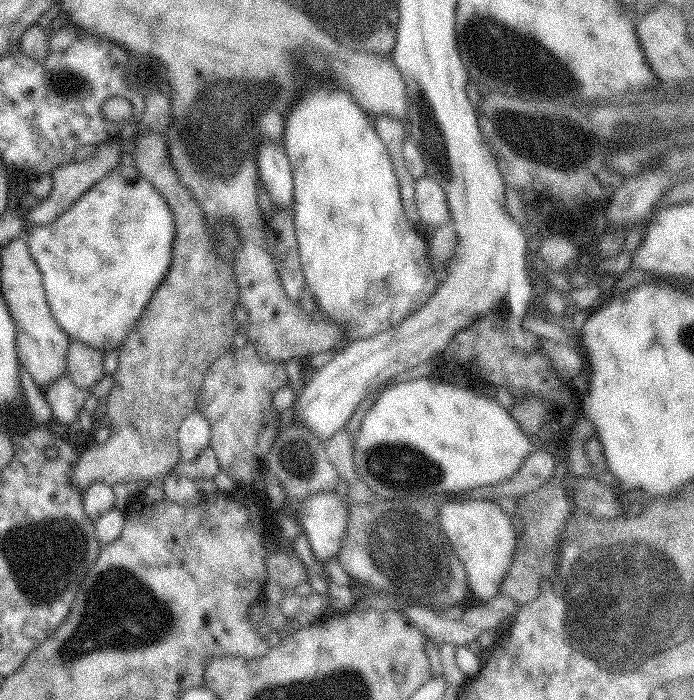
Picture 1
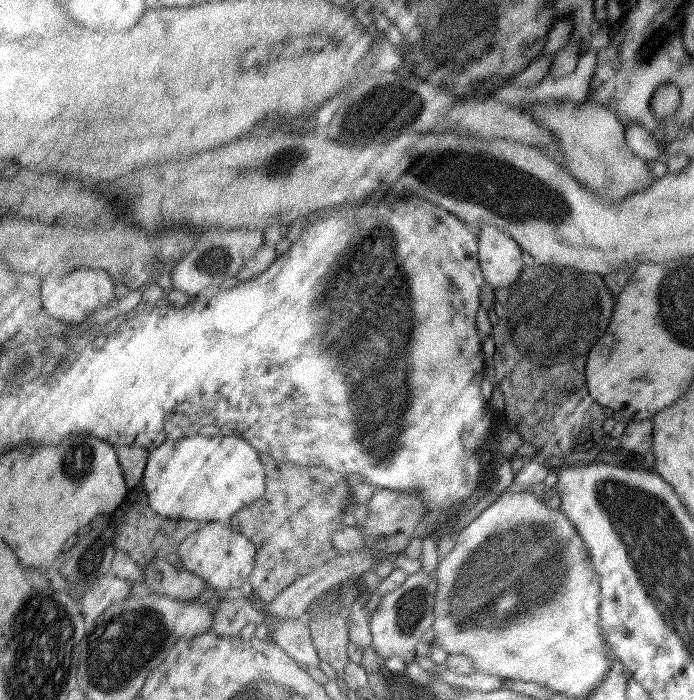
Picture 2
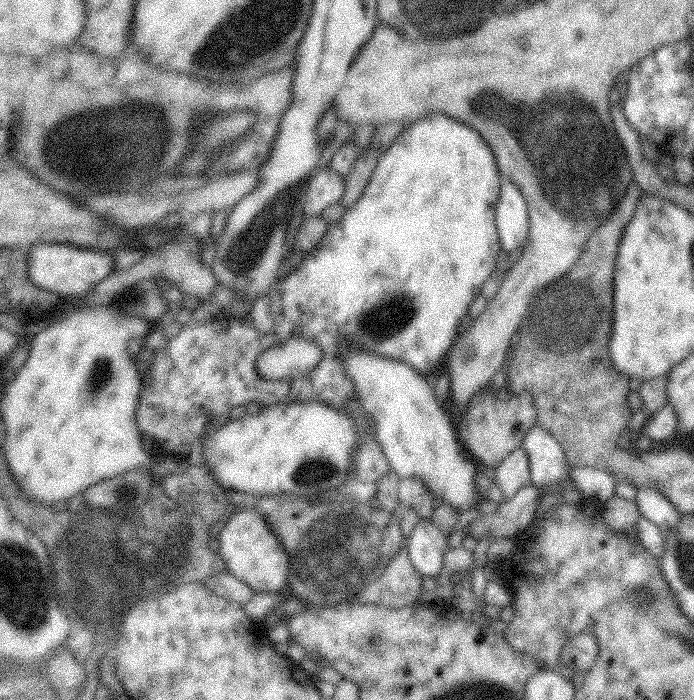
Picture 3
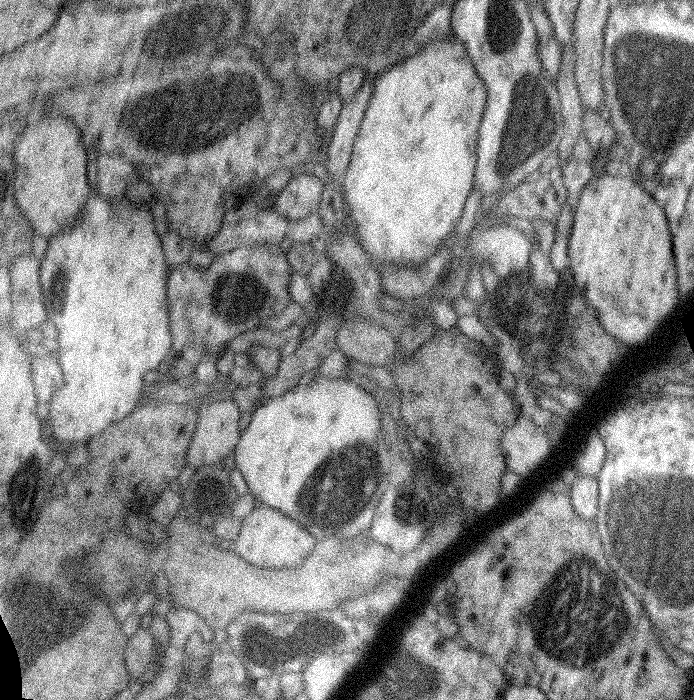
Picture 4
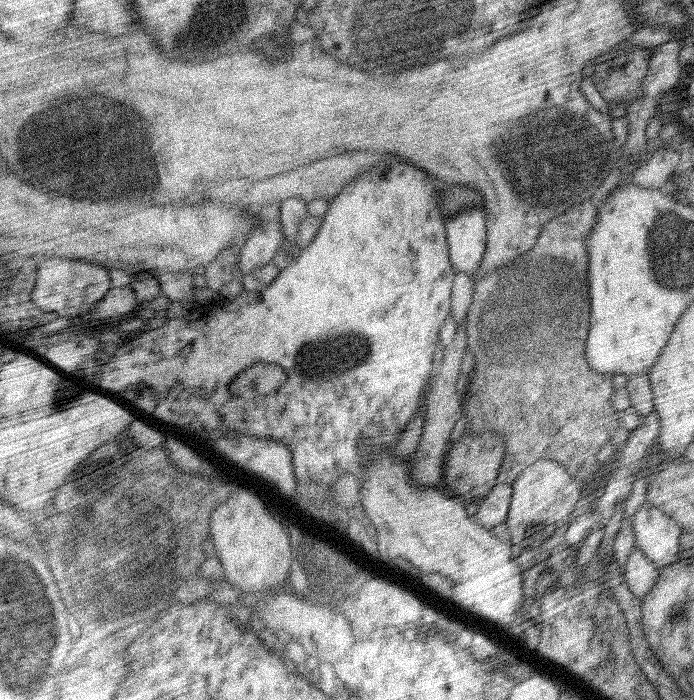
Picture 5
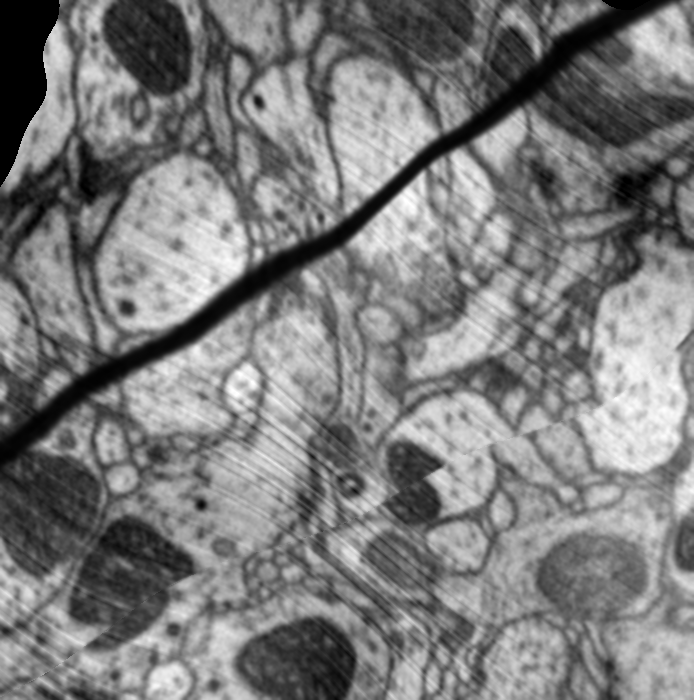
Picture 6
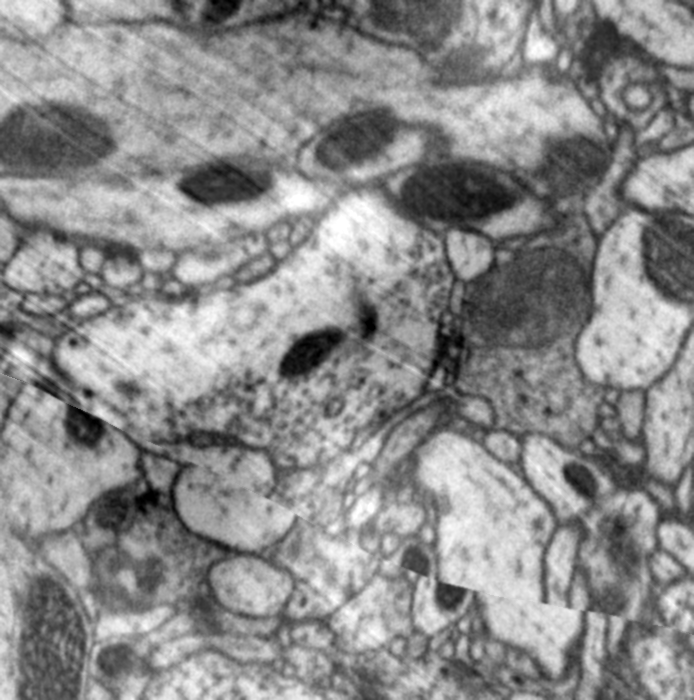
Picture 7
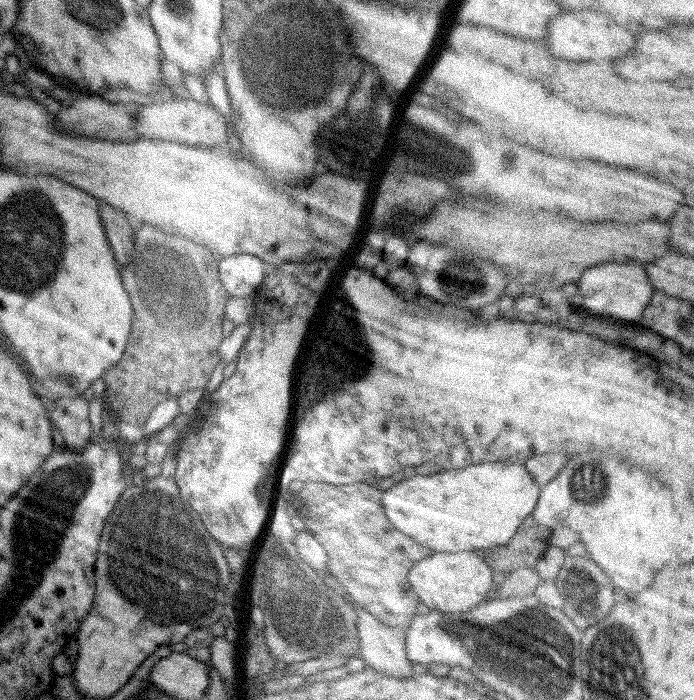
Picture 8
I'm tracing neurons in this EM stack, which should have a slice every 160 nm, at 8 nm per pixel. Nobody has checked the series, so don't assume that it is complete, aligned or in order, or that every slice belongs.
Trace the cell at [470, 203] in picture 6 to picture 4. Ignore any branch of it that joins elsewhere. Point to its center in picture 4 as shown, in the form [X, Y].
[304, 199]

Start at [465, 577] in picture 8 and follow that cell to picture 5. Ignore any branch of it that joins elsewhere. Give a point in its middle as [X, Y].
[255, 551]

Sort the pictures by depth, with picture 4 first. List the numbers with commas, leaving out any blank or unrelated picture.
4, 6, 1, 3, 5, 7, 2, 8

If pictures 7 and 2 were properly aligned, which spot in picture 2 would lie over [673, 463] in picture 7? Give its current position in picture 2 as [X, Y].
[684, 462]

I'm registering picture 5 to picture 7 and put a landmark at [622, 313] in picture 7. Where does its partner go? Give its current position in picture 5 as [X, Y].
[627, 313]

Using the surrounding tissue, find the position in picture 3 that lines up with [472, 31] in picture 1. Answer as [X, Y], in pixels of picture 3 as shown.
[284, 9]

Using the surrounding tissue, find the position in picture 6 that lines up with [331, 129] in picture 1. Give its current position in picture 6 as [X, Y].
[389, 153]

